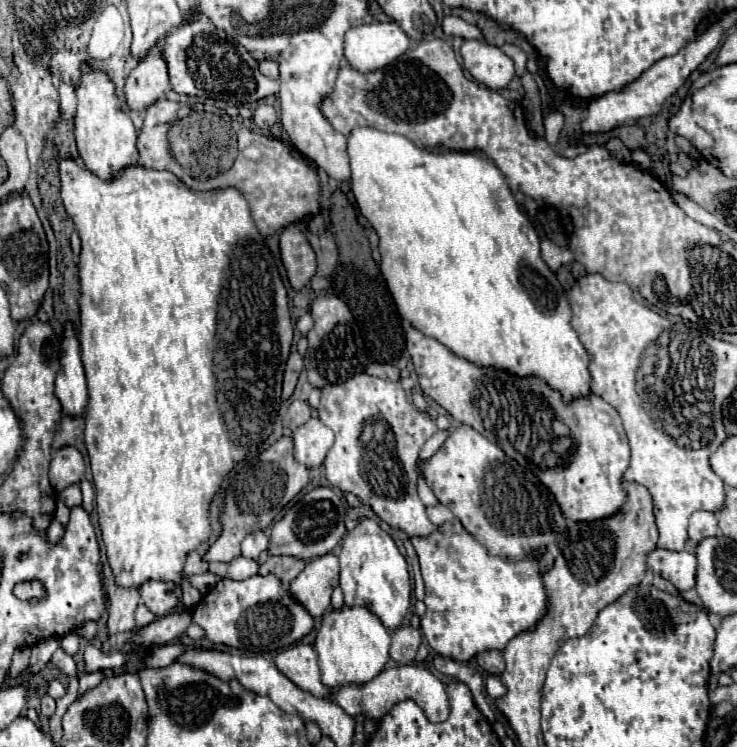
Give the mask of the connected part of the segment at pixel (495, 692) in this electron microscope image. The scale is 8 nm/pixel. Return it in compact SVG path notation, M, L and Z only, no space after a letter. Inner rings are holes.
M489 676L485 682L485 690L491 698L501 698L501 694L505 694L505 686L501 684L501 680L497 676Z

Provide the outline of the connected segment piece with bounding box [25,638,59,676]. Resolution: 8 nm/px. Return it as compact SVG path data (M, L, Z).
M49 638L45 642L37 642L35 646L31 646L31 660L29 660L29 666L25 668L25 672L31 676L39 674L47 666L47 662L51 660L51 656L57 648L59 648L57 638Z

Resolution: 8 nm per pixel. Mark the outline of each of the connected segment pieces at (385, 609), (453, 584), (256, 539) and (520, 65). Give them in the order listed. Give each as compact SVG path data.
M361 520L341 544L341 580L345 606L363 606L371 610L387 630L397 630L411 604L411 580L407 562L401 556L393 538L373 520Z
M447 506L427 508L437 526L429 538L411 538L425 582L427 612L421 630L429 646L451 660L467 662L485 650L503 650L511 638L533 630L547 614L547 590L539 576L539 560L507 562L489 556Z
M253 532L241 542L241 556L243 558L257 558L263 550L267 550L267 536L263 532Z
M503 44L501 50L505 50L505 54L509 54L515 62L515 72L517 76L521 76L525 72L525 64L527 64L527 54L519 48L519 46L513 46L513 44Z

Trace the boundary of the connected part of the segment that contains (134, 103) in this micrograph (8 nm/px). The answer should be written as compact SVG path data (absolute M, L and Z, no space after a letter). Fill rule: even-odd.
M153 48L127 76L125 100L131 110L145 110L165 96L169 88L169 74L161 50Z

